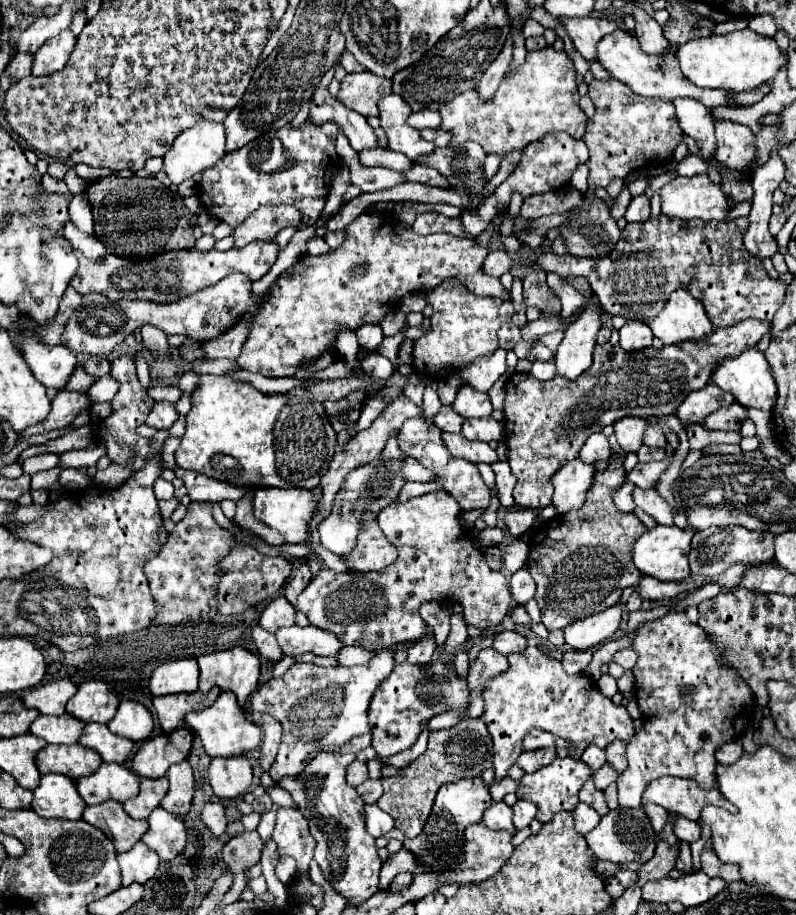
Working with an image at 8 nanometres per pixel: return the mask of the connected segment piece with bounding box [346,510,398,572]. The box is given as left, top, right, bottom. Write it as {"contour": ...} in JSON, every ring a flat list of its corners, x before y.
{"contour":[[366,510,360,522,358,546,346,556,348,570,356,570,356,572,382,570,388,564,392,564,396,558,398,558,396,546,390,544,384,532,380,530,376,514]]}

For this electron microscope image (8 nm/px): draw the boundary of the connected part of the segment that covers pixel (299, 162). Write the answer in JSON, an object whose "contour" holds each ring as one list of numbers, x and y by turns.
{"contour":[[304,122,300,128,284,126,278,132,270,132,266,136,260,136,258,140,250,142,248,146,242,146,240,150,228,152,220,166,206,170,202,174,202,182,198,184,198,198,214,218,230,224,230,228,236,228,240,222,244,222,244,218,248,218,248,214,252,210,266,206,266,204,296,206,302,214,302,222,312,226,320,218,320,212,326,204,330,180,332,180,334,172,340,168,340,158,334,150,336,136,338,136,336,126,332,126,328,122,324,126,308,126,308,122]]}

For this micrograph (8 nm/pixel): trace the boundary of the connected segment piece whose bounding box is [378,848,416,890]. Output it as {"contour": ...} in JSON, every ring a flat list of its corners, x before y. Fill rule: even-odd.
{"contour":[[404,848,398,850,396,854,392,854,392,858,388,858,382,864,382,872,380,872,380,890,388,890,390,882,394,880,396,874,400,872,414,872,416,870,416,860,412,858,412,854,408,854]]}

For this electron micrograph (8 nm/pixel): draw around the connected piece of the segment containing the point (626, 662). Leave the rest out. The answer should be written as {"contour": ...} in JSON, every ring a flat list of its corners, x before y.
{"contour":[[624,648,624,650,618,650,618,652,614,654,614,660,616,660,624,670,632,670,634,664,636,664,636,660,638,660,638,654,636,654,634,648]]}

